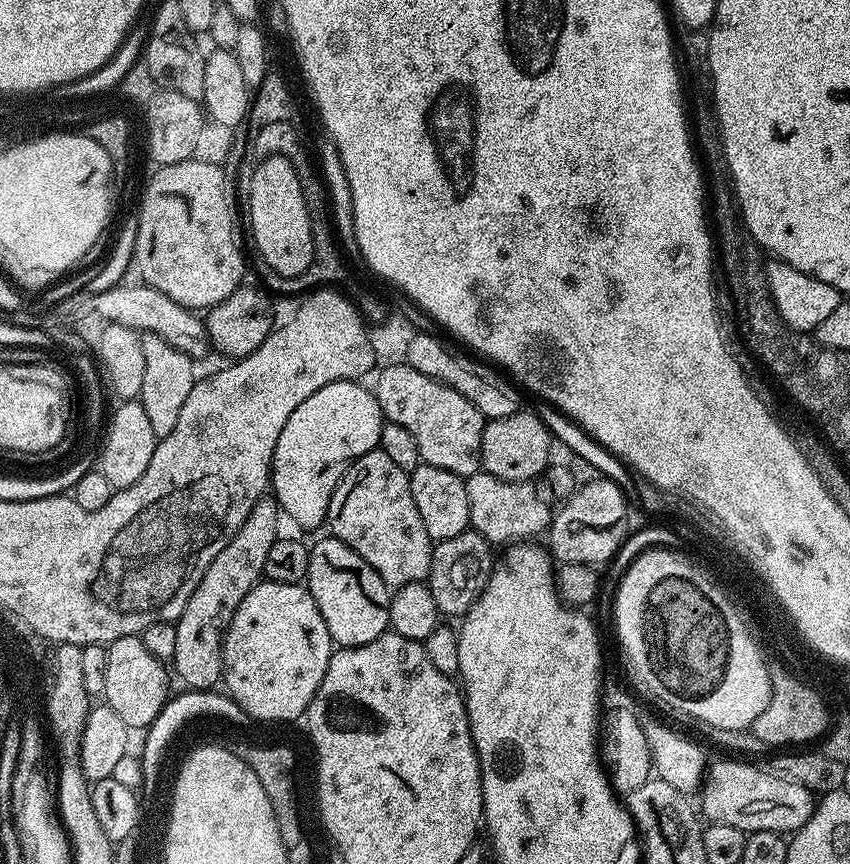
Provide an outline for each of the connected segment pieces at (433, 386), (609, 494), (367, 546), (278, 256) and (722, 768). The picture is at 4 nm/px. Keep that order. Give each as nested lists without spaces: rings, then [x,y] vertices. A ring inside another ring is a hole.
[[[397,362],[381,370],[374,395],[385,421],[402,426],[414,437],[414,442],[418,442],[418,454],[423,463],[465,478],[481,471],[480,443],[486,421],[458,390],[434,378],[426,378],[426,374],[418,374],[418,370],[406,363]]]
[[[595,479],[589,484],[581,483],[576,491],[561,503],[564,505],[555,509],[546,539],[551,555],[560,564],[607,565],[625,542],[629,528],[624,519],[628,516],[629,497],[614,481]]]
[[[378,446],[359,456],[344,471],[343,478],[330,498],[326,524],[327,527],[332,527],[329,528],[331,535],[359,554],[389,589],[427,581],[434,541],[426,534],[426,526],[422,526],[422,514],[418,514],[418,506],[414,506],[409,473],[404,472],[402,466],[397,466]]]
[[[266,156],[251,169],[252,181],[248,184],[248,220],[252,223],[252,240],[256,243],[259,259],[268,256],[268,263],[276,265],[280,275],[296,276],[302,274],[311,264],[314,254],[310,214],[302,194],[302,186],[294,166],[284,156]]]
[[[716,760],[707,765],[698,799],[705,821],[734,826],[746,834],[761,830],[795,834],[814,811],[814,793],[806,790],[806,786],[775,771],[763,772],[752,764],[739,764],[736,760]]]

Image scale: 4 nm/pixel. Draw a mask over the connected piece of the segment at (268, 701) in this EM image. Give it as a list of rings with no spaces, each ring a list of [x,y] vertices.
[[[264,580],[254,585],[250,594],[246,594],[246,598],[242,598],[242,606],[238,606],[228,627],[228,633],[224,636],[222,684],[227,695],[236,700],[249,717],[295,716],[300,719],[307,713],[308,704],[326,674],[333,651],[330,630],[326,630],[326,622],[322,622],[322,614],[307,587],[304,584],[283,584]]]

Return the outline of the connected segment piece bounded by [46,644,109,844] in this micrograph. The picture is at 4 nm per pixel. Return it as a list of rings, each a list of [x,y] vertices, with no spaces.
[[[56,644],[55,645],[56,657],[53,660],[54,670],[52,671],[52,682],[48,689],[48,699],[47,699],[47,711],[46,716],[50,721],[50,732],[54,737],[56,735],[56,740],[60,743],[60,756],[64,761],[61,762],[60,768],[58,764],[58,775],[56,777],[56,807],[58,809],[59,819],[62,821],[64,825],[65,832],[69,832],[70,826],[94,826],[98,832],[103,832],[101,836],[96,836],[98,840],[102,840],[102,842],[96,842],[96,844],[105,844],[109,838],[108,835],[102,830],[102,826],[100,825],[100,821],[96,819],[96,811],[94,810],[94,802],[92,801],[92,788],[90,787],[90,782],[86,777],[84,777],[84,771],[82,770],[82,766],[80,765],[80,739],[82,738],[82,734],[84,733],[84,727],[86,726],[86,722],[88,721],[88,714],[90,711],[90,697],[86,694],[86,685],[84,676],[82,674],[82,647],[78,644]]]

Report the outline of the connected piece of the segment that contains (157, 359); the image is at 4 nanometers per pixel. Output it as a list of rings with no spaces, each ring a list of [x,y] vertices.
[[[145,331],[142,335],[142,355],[146,357],[146,370],[142,377],[142,390],[138,397],[142,410],[150,418],[150,426],[157,438],[162,438],[178,426],[178,414],[182,405],[196,385],[198,373],[192,369],[194,360],[180,349],[176,349],[163,337]]]

